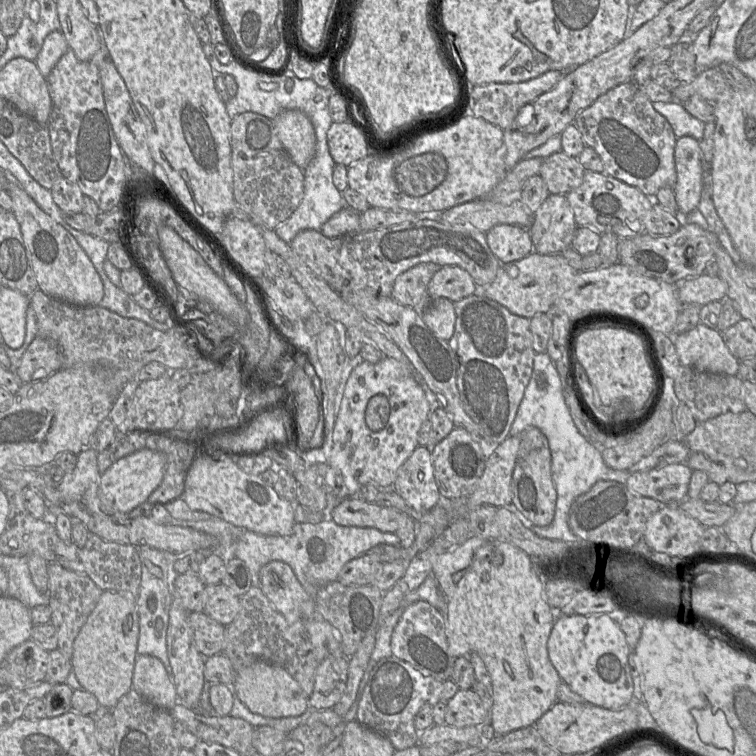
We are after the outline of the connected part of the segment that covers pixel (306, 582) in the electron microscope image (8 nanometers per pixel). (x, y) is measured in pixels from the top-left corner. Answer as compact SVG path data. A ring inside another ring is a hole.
M333 520L317 524L295 523L291 534L261 535L244 531L236 543L235 557L248 567L252 582L260 588L260 570L271 561L288 564L305 592L315 598L321 587L337 579L342 567L352 559L364 555L379 544L399 545L395 533L382 532L371 527L342 526Z

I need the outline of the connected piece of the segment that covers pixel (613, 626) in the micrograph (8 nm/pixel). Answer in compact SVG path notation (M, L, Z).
M569 615L556 619L548 643L549 659L561 681L587 703L618 709L633 699L629 668L630 647L614 615Z

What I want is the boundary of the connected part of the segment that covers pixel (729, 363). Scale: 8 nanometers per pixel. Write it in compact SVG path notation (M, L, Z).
M699 323L693 329L673 337L676 353L681 365L697 371L738 376L740 361L729 351L722 333L716 328Z

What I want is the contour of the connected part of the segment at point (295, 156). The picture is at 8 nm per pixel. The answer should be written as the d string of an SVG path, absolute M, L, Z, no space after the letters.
M282 111L273 119L278 137L294 163L302 170L316 152L316 134L309 117L302 111Z

